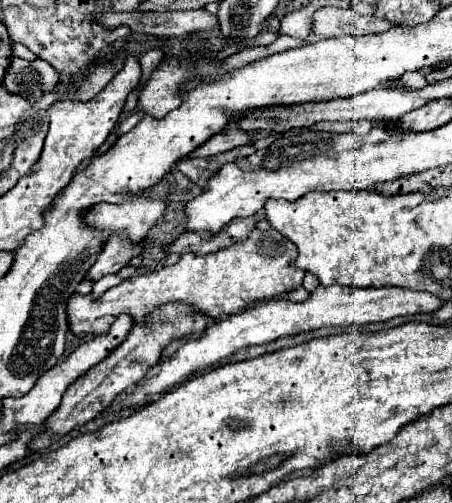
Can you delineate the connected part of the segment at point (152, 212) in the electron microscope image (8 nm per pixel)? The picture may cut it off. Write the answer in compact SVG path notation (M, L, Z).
M145 195L125 197L121 203L99 203L95 205L85 223L113 235L117 231L127 231L129 239L139 243L145 239L147 231L155 225L155 221L163 215L167 201L153 201Z

